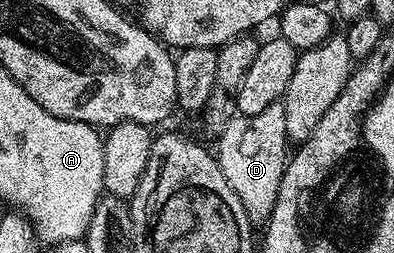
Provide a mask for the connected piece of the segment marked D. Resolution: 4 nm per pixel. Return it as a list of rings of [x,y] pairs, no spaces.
[[[284,101],[273,102],[258,114],[242,114],[230,118],[218,138],[221,139],[217,142],[215,157],[227,184],[231,184],[235,196],[239,196],[243,208],[249,213],[250,222],[268,222],[279,196],[279,184],[283,180],[287,161],[285,146],[290,145]]]

